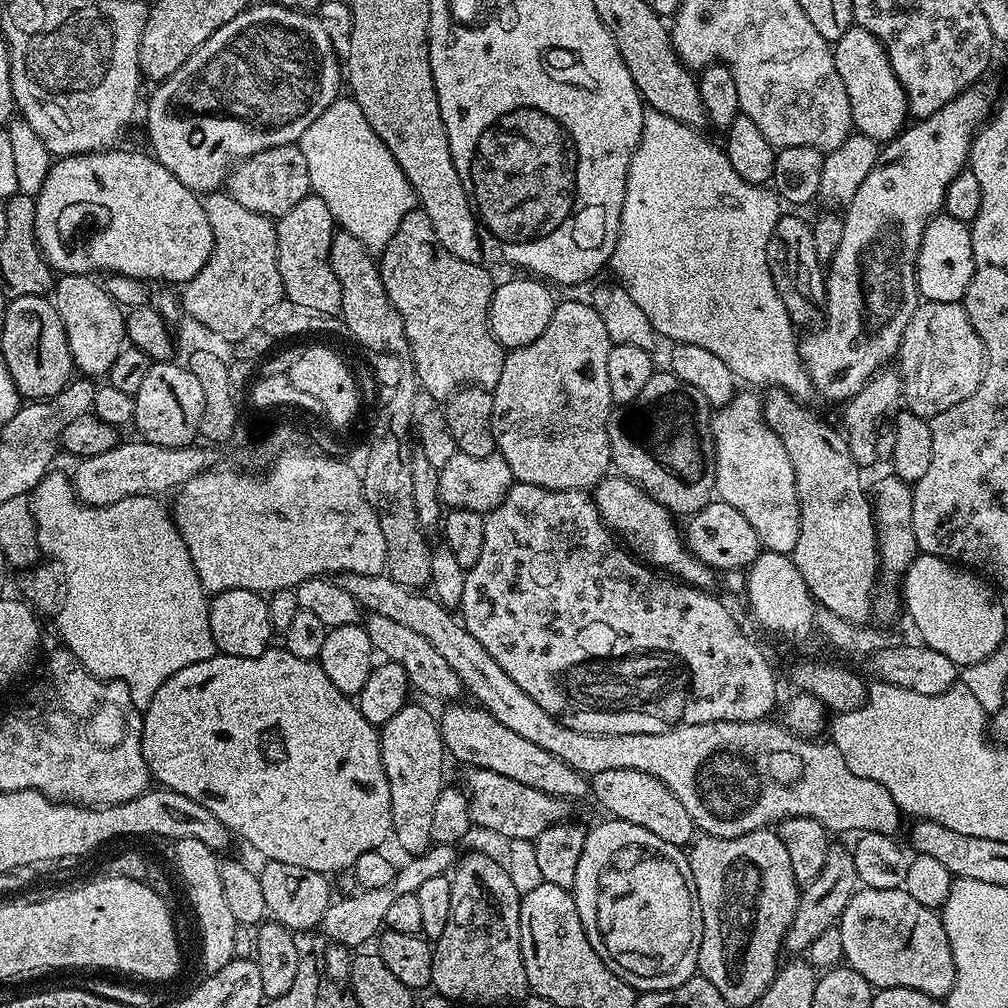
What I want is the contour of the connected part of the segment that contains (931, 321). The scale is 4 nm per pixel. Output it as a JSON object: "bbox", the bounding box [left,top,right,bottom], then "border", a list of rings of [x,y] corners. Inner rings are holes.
{"bbox":[899,300,986,418],"border":[[[933,300],[917,303],[910,322],[906,322],[899,360],[903,407],[925,418],[942,414],[942,410],[950,410],[950,406],[958,406],[962,398],[974,394],[986,363],[982,338],[978,338],[963,303]]]}

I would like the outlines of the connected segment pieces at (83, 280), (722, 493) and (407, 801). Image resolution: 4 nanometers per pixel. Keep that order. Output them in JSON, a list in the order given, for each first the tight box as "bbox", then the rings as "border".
[{"bbox":[54,275,126,378],"border":[[[61,275],[54,284],[54,303],[58,318],[66,330],[66,342],[70,346],[72,363],[77,373],[88,378],[107,377],[114,358],[126,347],[125,309],[120,308],[106,294],[103,283],[91,275]]]},{"bbox":[712,391,800,554],"border":[[[737,391],[735,398],[713,415],[712,441],[716,443],[715,495],[734,506],[734,510],[738,510],[746,518],[746,522],[754,526],[754,534],[758,534],[761,549],[791,554],[794,546],[798,546],[800,529],[800,503],[794,482],[794,466],[790,466],[790,454],[786,454],[786,446],[782,446],[782,438],[778,438],[778,434],[770,430],[761,401],[756,401],[752,392],[755,391]]]},{"bbox":[379,704,446,857],"border":[[[420,704],[404,705],[390,722],[379,729],[380,757],[390,786],[390,832],[394,844],[409,857],[421,856],[432,847],[431,827],[434,821],[434,806],[446,787],[444,760],[446,753],[440,737],[440,725],[435,715],[431,716]]]}]

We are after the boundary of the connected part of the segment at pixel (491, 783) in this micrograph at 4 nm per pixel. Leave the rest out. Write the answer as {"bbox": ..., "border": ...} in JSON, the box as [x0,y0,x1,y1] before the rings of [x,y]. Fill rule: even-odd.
{"bbox":[468,768,573,841],"border":[[[468,768],[468,795],[471,823],[478,829],[497,832],[509,840],[535,841],[542,830],[567,821],[573,805],[562,796],[551,796],[542,790],[534,790],[534,786],[522,786],[522,782],[514,782],[514,778],[506,778],[502,774],[494,774],[494,770]]]}

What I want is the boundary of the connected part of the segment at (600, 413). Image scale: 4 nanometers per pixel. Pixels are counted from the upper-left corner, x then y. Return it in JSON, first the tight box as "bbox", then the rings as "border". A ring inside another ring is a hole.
{"bbox":[492,300,614,490],"border":[[[560,300],[556,305],[554,314],[550,318],[546,330],[521,348],[511,349],[505,355],[502,362],[502,378],[498,378],[492,393],[492,433],[496,439],[496,452],[509,464],[515,479],[522,484],[533,484],[542,486],[550,490],[592,490],[600,483],[601,479],[610,472],[612,464],[612,434],[613,429],[608,428],[608,423],[612,420],[614,405],[610,394],[609,359],[612,349],[612,339],[610,334],[606,334],[606,326],[602,323],[602,318],[598,310],[594,310],[591,303],[580,300]]]}

